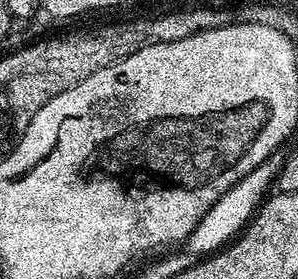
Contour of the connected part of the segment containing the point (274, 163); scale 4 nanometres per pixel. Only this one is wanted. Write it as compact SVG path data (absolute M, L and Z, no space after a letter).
M281 152L270 153L268 159L264 159L255 169L248 171L248 175L244 175L244 179L240 179L232 187L228 187L228 191L224 191L224 195L220 195L220 199L216 199L216 203L212 203L208 215L204 215L204 219L200 219L200 223L196 223L196 227L187 235L184 242L184 248L191 253L191 258L202 259L207 255L217 253L219 249L229 245L250 224L264 198L277 182L282 159Z

